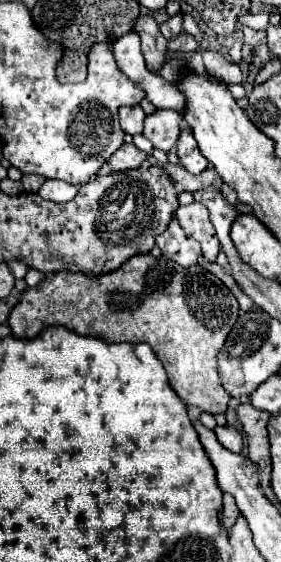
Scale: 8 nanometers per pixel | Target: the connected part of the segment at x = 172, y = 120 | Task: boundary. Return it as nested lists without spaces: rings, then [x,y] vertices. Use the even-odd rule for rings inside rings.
[[[157,109],[155,113],[145,117],[143,135],[153,143],[155,149],[169,151],[175,147],[177,137],[181,133],[181,115],[171,109]]]

